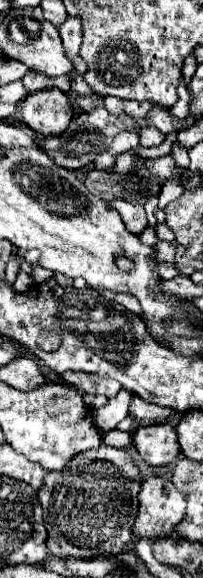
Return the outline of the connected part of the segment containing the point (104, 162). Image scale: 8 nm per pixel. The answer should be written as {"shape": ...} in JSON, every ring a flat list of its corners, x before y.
{"shape":[[105,149,105,151,102,151,101,153,95,156,95,169,110,172,111,168,114,166,111,164,115,163,116,156,117,155,113,155,113,153,107,153,107,149]]}

